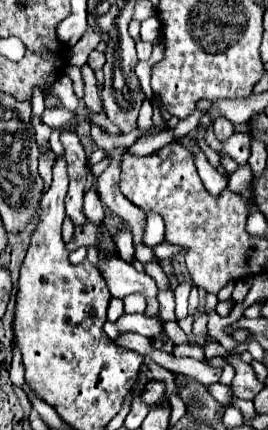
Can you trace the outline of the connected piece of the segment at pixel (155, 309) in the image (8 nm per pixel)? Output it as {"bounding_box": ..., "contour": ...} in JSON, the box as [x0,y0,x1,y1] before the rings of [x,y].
{"bounding_box":[100,255,166,325],"contour":[[[112,255],[108,261],[100,261],[100,271],[108,283],[108,289],[114,297],[124,299],[130,293],[142,293],[146,297],[146,317],[158,319],[160,325],[166,321],[160,319],[160,305],[158,305],[158,287],[156,281],[146,275],[138,273],[132,265],[128,265],[124,259]]]}

